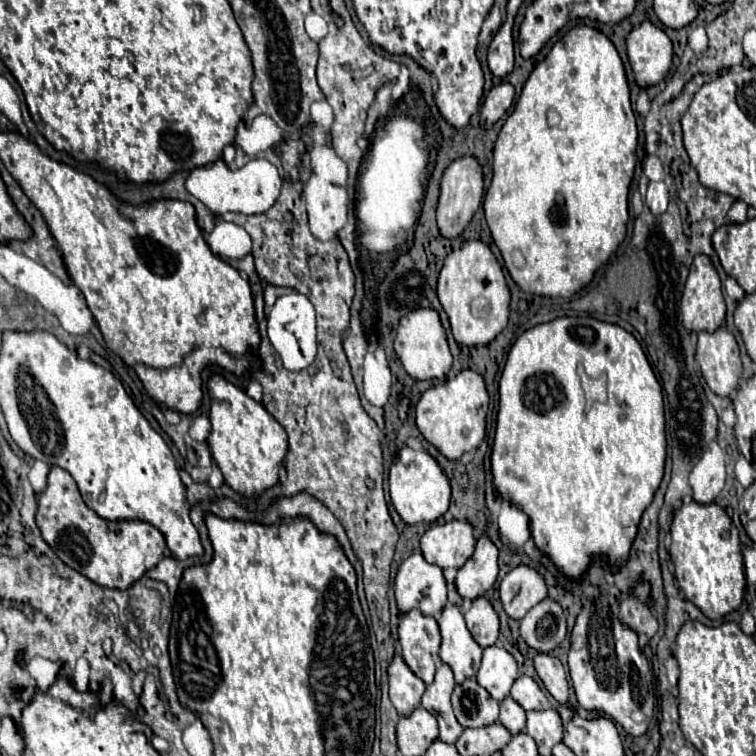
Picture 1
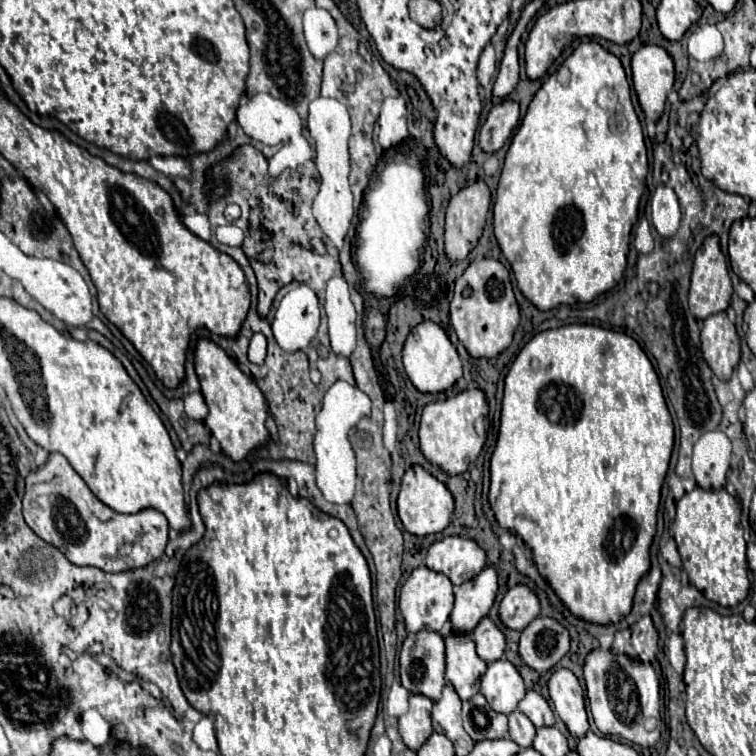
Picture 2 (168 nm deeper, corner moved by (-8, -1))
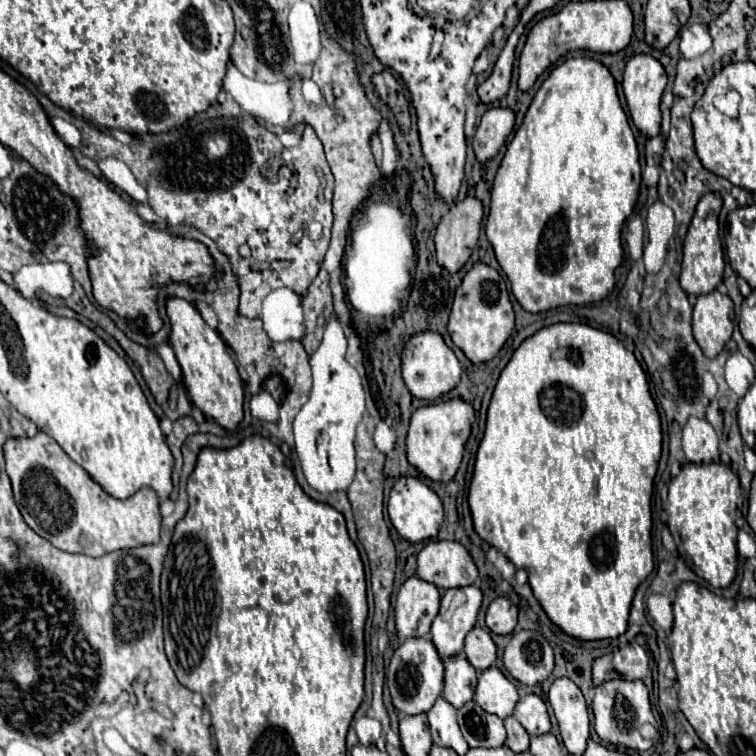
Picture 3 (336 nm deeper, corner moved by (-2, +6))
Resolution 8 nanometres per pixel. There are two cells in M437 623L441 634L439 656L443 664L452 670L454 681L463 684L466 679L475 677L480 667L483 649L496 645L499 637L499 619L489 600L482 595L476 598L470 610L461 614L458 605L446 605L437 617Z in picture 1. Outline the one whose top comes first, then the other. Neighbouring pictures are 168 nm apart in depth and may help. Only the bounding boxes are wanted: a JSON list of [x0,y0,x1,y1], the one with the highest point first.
[[463,595,499,648],[437,605,483,685]]

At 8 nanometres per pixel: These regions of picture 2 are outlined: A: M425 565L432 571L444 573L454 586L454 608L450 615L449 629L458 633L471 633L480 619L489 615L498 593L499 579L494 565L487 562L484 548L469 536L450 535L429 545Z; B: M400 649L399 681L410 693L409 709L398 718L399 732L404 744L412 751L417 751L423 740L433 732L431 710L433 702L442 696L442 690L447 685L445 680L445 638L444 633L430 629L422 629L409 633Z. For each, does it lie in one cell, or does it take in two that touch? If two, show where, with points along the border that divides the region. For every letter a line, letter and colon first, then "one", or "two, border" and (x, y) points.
A: two, border (488, 563), (471, 578), (454, 587)
B: two, border (409, 692), (417, 691), (425, 694), (432, 702)

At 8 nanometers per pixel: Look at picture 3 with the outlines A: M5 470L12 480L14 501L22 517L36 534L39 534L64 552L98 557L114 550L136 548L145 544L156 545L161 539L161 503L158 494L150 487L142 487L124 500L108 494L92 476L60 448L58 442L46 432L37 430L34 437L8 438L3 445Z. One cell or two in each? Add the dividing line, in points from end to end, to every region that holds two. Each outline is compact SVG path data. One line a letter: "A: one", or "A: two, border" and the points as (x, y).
A: one

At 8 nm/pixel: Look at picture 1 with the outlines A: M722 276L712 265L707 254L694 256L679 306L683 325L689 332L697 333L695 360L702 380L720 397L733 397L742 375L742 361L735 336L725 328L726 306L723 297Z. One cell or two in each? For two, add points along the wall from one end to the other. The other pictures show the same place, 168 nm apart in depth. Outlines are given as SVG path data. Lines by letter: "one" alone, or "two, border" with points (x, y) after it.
A: two, border (723, 325), (712, 331), (701, 330), (696, 332)

